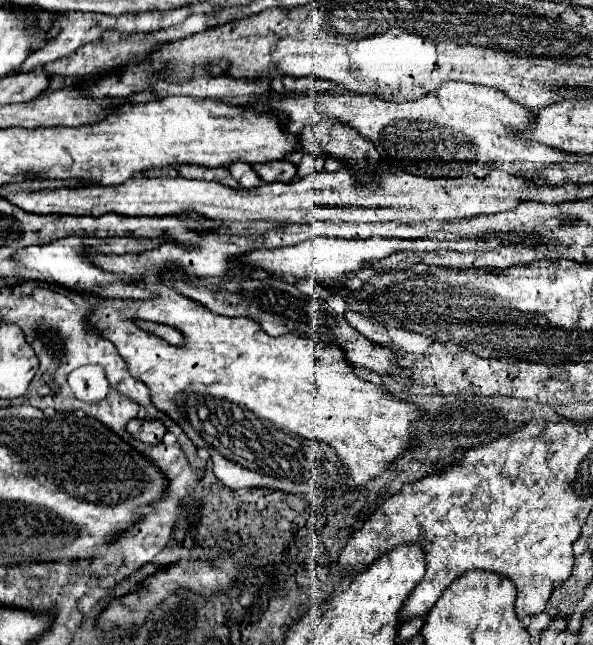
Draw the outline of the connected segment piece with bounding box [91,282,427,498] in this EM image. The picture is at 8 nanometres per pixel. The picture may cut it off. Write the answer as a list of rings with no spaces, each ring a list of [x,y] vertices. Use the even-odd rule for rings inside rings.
[[[143,282],[139,286],[149,288],[159,296],[153,300],[99,300],[99,308],[91,316],[91,322],[95,324],[95,328],[99,330],[101,336],[105,336],[107,340],[111,340],[117,346],[117,352],[125,358],[131,374],[137,380],[143,380],[151,388],[153,404],[159,410],[163,410],[165,414],[169,414],[183,428],[183,432],[191,438],[191,442],[197,448],[205,448],[209,452],[209,456],[213,460],[213,472],[225,486],[235,488],[235,490],[237,488],[275,488],[279,492],[291,492],[291,494],[317,492],[317,494],[323,494],[323,498],[343,496],[343,492],[351,492],[351,490],[359,488],[359,484],[367,484],[367,480],[373,480],[375,476],[383,474],[383,470],[387,470],[387,466],[391,466],[399,456],[403,456],[403,452],[409,452],[409,448],[411,448],[409,446],[411,444],[411,424],[419,422],[423,416],[427,416],[427,412],[423,412],[421,408],[417,408],[411,402],[403,402],[403,400],[395,398],[385,388],[385,384],[373,384],[371,380],[357,376],[355,368],[345,360],[345,350],[341,346],[331,344],[331,342],[323,342],[323,340],[311,340],[309,336],[291,336],[291,334],[283,334],[277,338],[267,336],[267,332],[263,332],[259,328],[259,324],[255,324],[255,320],[249,320],[245,317],[215,316],[215,312],[207,312],[207,308],[195,304],[195,300],[187,300],[185,296],[179,296],[173,288],[169,288],[163,282],[161,284]],[[135,318],[175,326],[177,330],[183,332],[187,344],[181,348],[171,346],[163,338],[137,328]]]

